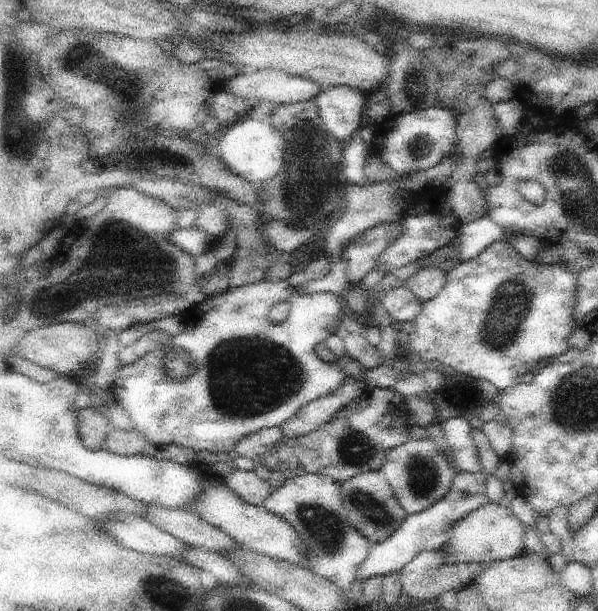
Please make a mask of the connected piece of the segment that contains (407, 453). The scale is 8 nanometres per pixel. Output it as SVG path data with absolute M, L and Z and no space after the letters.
M430 438L417 441L411 439L404 446L390 450L380 470L392 487L396 500L409 515L434 506L450 490L457 467L448 462L446 454L438 447L436 441Z

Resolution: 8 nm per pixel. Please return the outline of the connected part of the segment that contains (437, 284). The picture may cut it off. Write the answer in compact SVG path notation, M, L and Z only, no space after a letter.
M423 267L406 282L408 287L423 302L436 298L447 283L447 272L440 267Z

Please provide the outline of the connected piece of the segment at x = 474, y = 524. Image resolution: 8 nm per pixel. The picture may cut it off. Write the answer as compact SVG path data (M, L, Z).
M488 503L466 514L450 526L447 533L446 562L496 562L525 553L524 523L512 513L510 507Z

